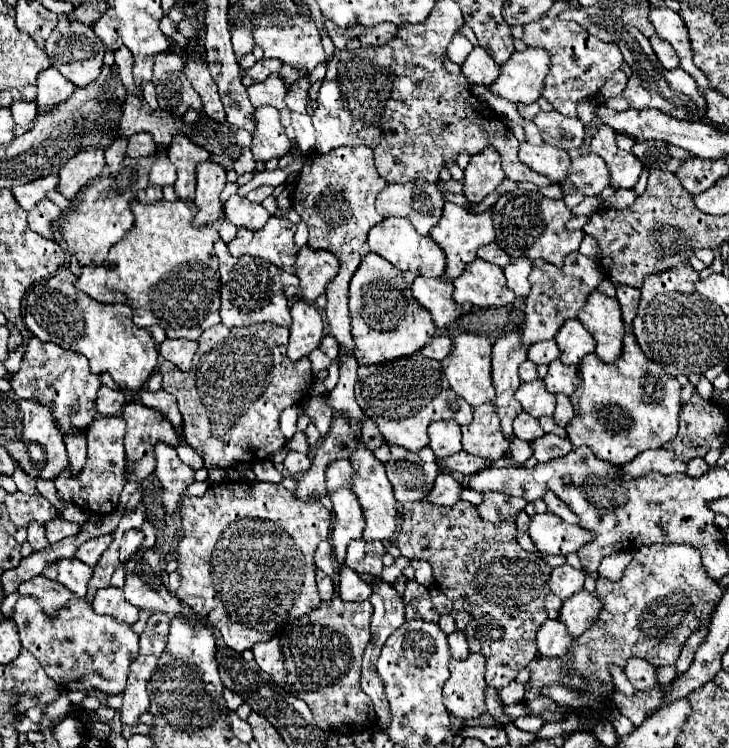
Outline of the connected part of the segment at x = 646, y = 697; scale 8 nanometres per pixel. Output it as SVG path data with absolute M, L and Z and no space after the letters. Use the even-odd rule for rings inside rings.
M654 688L650 692L636 692L634 696L624 696L622 692L614 692L612 704L620 710L622 716L632 720L634 726L646 720L648 712L652 712L662 702L662 690Z

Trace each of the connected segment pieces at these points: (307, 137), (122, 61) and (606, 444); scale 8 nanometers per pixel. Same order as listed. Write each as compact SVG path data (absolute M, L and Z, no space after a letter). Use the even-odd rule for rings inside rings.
M292 114L292 128L296 130L296 144L304 154L314 150L314 128L308 114Z
M118 48L116 52L116 70L118 70L118 74L120 74L120 78L122 78L122 84L126 86L126 90L128 92L134 92L136 90L136 86L134 86L134 80L132 80L132 52L128 50L128 48Z
M632 332L626 334L624 354L616 364L602 364L596 354L586 356L580 370L580 384L570 396L574 418L570 422L568 438L574 448L588 446L600 460L614 466L634 460L648 448L662 448L678 432L680 412L680 384L666 376L664 370L642 356Z

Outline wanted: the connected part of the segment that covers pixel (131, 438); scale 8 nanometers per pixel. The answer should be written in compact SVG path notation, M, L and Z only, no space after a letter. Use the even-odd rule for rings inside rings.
M130 402L126 404L122 418L126 420L126 438L124 438L124 448L126 448L126 470L128 470L128 480L132 482L142 482L152 470L154 470L154 444L156 442L166 442L168 446L176 446L178 444L178 434L174 432L172 424L154 408L148 408L140 402Z

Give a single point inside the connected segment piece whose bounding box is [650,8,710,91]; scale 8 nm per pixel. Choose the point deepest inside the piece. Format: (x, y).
(669, 24)

